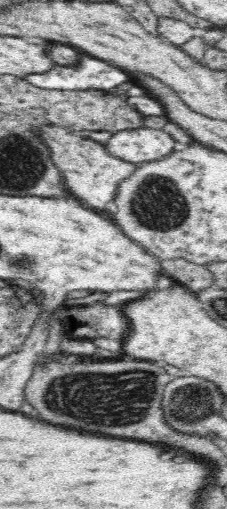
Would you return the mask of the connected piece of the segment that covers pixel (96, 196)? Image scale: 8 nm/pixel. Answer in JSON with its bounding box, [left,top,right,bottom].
[33,125,138,209]

